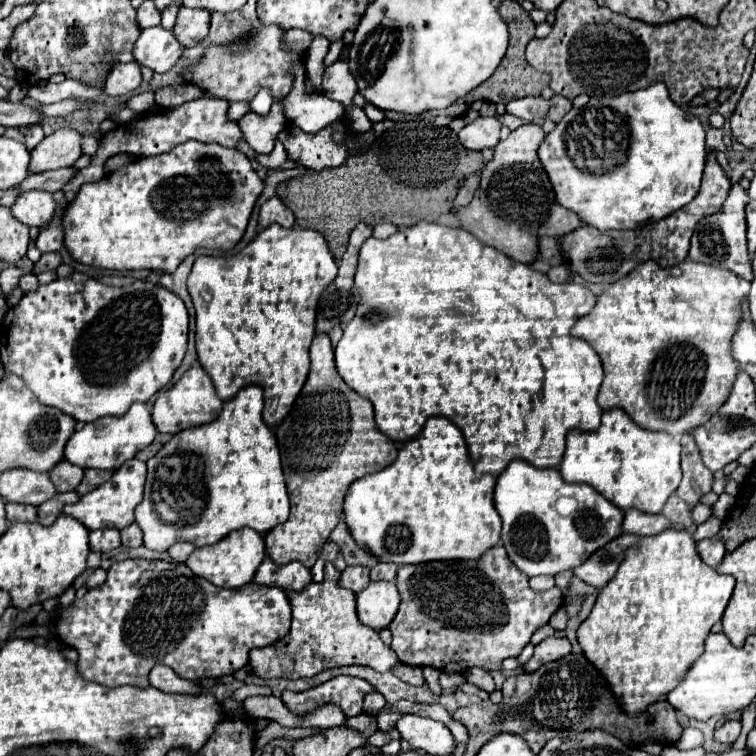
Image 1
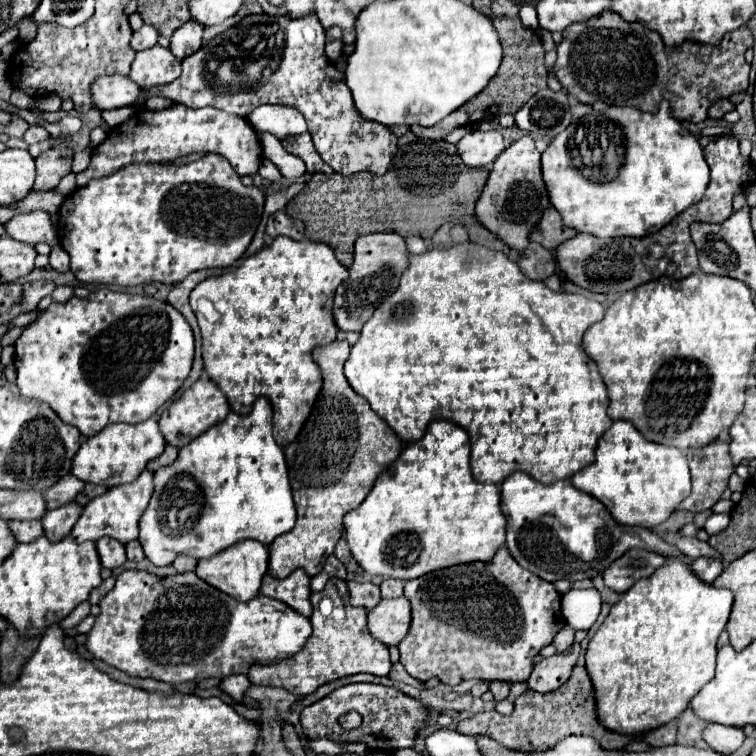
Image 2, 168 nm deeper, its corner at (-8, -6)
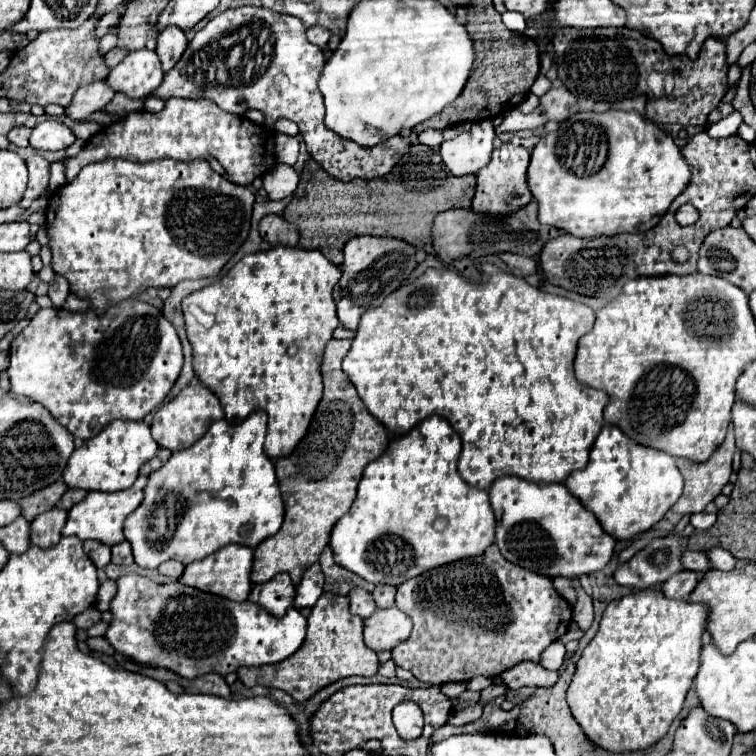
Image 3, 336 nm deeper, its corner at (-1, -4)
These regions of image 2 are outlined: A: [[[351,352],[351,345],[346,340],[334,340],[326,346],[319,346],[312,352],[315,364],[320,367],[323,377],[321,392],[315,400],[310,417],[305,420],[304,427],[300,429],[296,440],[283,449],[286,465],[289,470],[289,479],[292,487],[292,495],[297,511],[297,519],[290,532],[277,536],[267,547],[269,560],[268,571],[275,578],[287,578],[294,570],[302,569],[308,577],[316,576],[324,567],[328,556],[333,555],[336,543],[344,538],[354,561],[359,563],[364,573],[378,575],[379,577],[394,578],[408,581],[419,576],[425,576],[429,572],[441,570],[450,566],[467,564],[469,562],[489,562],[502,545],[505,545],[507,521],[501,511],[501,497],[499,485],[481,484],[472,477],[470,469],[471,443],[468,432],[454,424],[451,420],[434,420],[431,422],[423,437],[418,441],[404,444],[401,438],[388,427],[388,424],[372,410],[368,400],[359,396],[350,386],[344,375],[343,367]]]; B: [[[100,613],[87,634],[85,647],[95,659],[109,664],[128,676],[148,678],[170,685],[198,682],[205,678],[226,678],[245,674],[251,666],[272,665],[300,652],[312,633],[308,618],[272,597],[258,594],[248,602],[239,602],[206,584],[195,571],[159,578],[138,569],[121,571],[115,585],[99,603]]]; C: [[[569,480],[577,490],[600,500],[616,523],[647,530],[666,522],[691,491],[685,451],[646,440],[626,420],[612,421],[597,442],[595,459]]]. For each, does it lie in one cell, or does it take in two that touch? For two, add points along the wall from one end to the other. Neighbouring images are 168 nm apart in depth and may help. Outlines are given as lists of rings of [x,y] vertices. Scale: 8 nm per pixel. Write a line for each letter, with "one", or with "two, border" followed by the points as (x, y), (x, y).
A: two, border (404, 444), (399, 451), (399, 455), (375, 478), (365, 498), (343, 518), (343, 537)
B: one
C: one

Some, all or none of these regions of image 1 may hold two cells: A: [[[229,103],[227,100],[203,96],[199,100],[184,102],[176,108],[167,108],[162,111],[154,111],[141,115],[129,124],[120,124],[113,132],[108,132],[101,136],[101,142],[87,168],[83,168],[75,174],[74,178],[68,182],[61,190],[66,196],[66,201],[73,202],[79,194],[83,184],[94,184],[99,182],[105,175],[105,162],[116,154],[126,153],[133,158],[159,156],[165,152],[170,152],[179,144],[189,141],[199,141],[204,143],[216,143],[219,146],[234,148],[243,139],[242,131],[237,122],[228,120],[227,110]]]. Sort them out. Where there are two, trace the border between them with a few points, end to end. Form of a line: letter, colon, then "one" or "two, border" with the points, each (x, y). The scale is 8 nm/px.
A: one

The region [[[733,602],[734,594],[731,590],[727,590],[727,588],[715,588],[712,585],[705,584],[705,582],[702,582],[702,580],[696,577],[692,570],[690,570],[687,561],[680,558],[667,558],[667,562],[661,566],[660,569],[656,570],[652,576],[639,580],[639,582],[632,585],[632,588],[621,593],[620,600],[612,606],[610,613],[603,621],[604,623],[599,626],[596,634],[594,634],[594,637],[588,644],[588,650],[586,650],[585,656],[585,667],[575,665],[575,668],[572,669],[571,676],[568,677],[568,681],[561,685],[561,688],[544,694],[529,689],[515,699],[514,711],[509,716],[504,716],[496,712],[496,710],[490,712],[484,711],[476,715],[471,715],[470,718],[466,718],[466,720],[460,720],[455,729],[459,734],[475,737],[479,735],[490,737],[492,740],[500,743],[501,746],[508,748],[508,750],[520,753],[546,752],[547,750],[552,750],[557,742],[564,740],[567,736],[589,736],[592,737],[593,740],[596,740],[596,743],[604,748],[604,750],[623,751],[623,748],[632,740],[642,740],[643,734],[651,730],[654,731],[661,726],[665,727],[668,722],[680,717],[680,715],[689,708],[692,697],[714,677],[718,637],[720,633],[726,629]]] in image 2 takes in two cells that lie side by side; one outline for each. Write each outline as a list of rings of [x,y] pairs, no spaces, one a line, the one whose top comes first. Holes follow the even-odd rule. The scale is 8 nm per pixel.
[[[667,558],[667,562],[656,570],[652,576],[639,580],[639,582],[632,585],[632,588],[621,593],[620,600],[612,606],[610,613],[603,621],[604,623],[599,626],[596,634],[590,640],[585,656],[585,668],[592,682],[592,687],[595,689],[596,716],[599,717],[599,721],[603,723],[604,728],[622,735],[641,735],[651,730],[654,731],[661,726],[665,727],[668,722],[680,717],[689,708],[692,697],[715,675],[717,641],[720,633],[726,629],[733,602],[734,594],[731,590],[715,588],[712,585],[705,584],[690,570],[689,563],[680,558]]]
[[[576,666],[572,669],[568,681],[553,692],[535,692],[529,689],[515,699],[512,714],[504,716],[496,710],[480,712],[471,715],[466,720],[460,720],[456,726],[459,734],[490,737],[501,746],[520,753],[546,752],[552,750],[557,742],[567,736],[589,736],[596,740],[604,750],[623,751],[632,740],[643,738],[641,735],[622,735],[611,732],[596,716],[595,689],[586,668]]]

